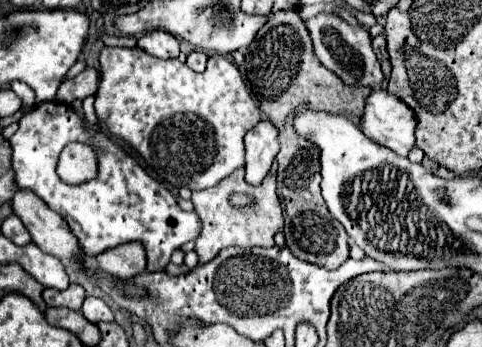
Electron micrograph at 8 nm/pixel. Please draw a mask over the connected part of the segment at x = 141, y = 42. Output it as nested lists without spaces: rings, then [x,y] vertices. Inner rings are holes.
[[[165,30],[147,32],[137,40],[137,46],[155,58],[177,58],[179,56],[179,40]]]

